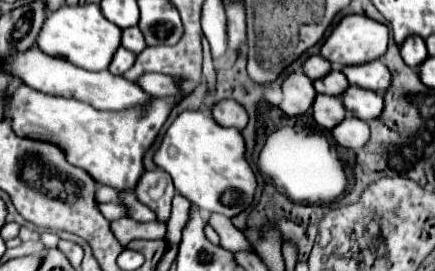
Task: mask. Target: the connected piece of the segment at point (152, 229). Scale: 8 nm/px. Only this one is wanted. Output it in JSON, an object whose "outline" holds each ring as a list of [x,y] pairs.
{"outline":[[[131,218],[109,220],[109,228],[121,244],[127,244],[135,238],[165,238],[167,232],[167,226],[161,226],[159,222],[141,224],[141,222],[133,222]]]}

